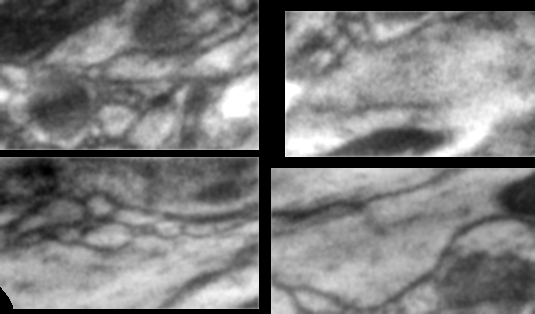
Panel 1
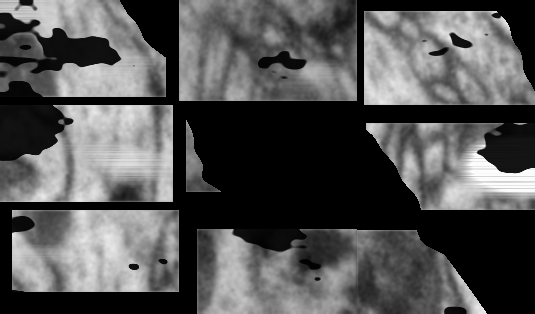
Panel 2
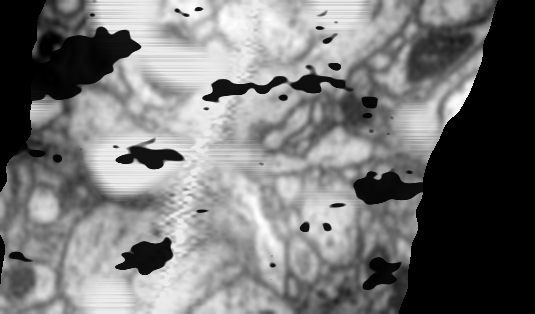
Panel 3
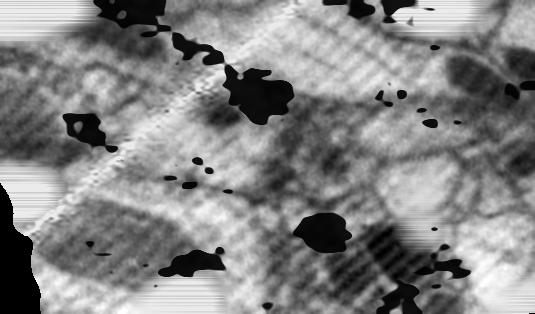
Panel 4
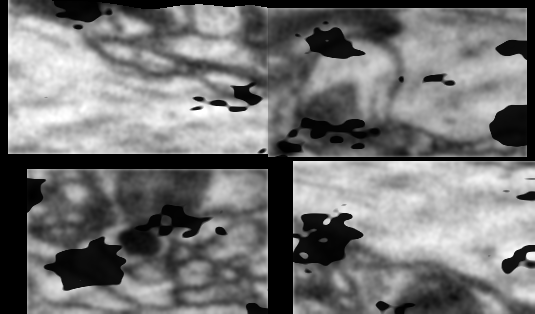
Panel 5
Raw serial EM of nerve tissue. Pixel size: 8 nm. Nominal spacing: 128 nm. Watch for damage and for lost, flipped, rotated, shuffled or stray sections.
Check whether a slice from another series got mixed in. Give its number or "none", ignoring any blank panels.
3

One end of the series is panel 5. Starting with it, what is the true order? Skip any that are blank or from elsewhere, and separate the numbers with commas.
5, 1, 2, 4

